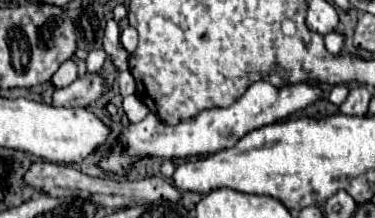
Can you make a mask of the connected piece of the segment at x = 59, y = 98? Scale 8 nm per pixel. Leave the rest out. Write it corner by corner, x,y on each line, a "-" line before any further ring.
86,74
82,78
78,78
76,82
72,82
66,88
60,88
54,92
54,106
92,106
106,90
106,78
100,74

